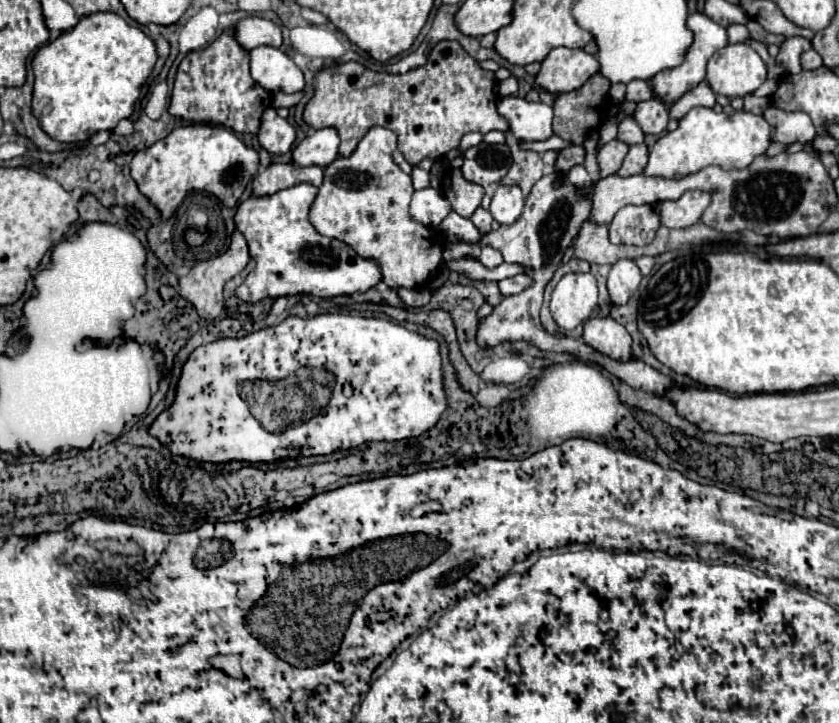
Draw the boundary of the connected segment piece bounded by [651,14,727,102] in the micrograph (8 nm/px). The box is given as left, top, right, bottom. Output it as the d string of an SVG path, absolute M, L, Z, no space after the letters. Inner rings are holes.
M691 14L687 20L687 26L693 30L695 34L695 42L691 46L691 50L687 52L687 58L683 62L683 66L677 66L675 70L663 70L659 72L655 78L651 78L651 88L653 94L661 100L661 102L677 102L685 92L693 90L699 82L705 80L705 66L709 62L709 58L727 46L727 32L725 28L721 28L717 22L713 22L711 18L707 18L705 14Z

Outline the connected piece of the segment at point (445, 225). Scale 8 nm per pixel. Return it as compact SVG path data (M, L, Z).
M451 210L439 224L439 232L447 242L477 242L481 238L475 224L469 218L459 216L455 210Z

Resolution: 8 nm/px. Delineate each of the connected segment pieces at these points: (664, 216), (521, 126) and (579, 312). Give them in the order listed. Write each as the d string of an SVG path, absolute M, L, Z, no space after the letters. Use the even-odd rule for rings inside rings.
M687 190L675 202L663 202L659 206L661 224L667 228L689 228L699 222L705 208L711 204L711 194L701 190Z
M505 96L497 104L497 112L509 122L511 132L519 140L547 140L553 134L553 108L543 102L527 102L519 96Z
M565 274L553 290L551 314L559 328L573 330L589 320L597 302L598 287L593 274Z

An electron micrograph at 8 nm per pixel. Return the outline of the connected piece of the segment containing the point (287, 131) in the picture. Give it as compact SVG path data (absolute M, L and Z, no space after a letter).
M267 108L263 112L257 138L269 154L285 154L295 142L295 130L285 118L277 114L275 108Z

